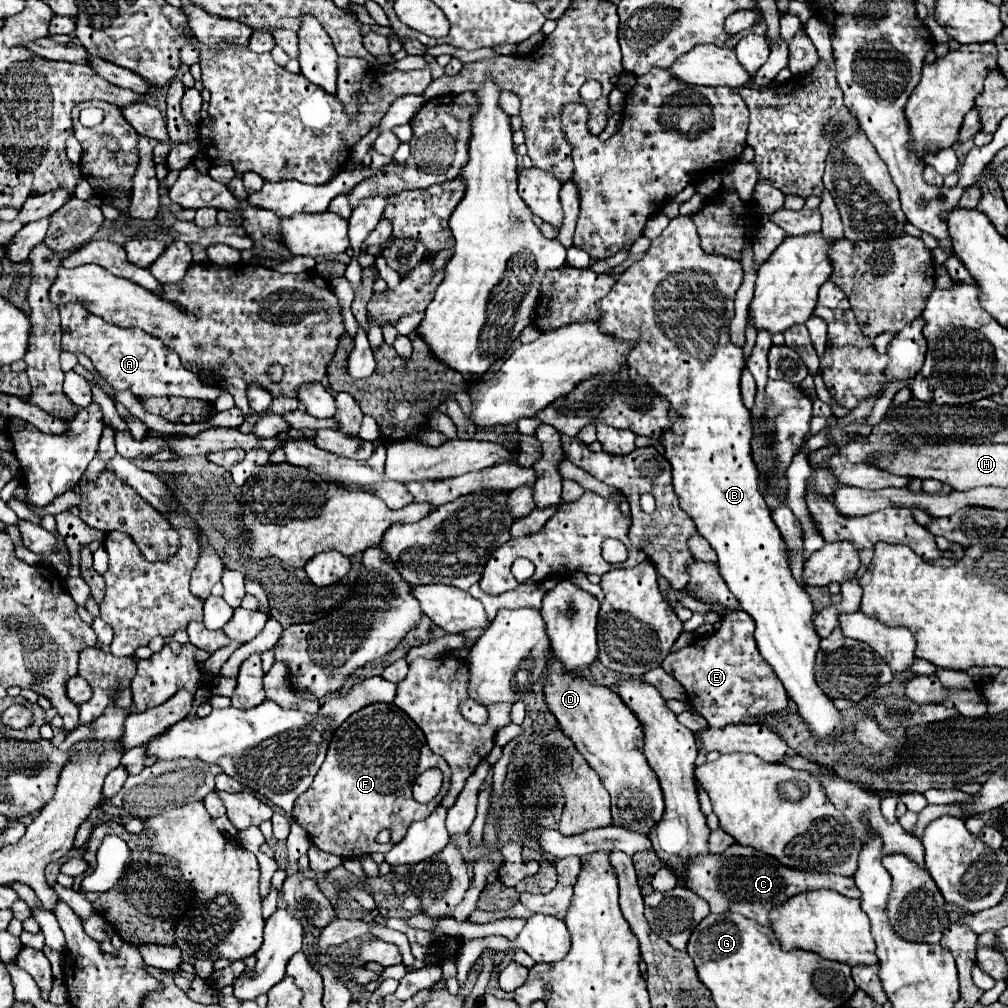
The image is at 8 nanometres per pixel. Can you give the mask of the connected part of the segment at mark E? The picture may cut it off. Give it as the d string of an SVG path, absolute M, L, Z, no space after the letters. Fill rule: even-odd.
M738 610L738 612L724 616L720 628L714 634L702 636L702 638L694 640L690 646L668 654L668 658L662 664L662 668L684 686L684 690L688 692L690 704L696 708L698 714L702 714L708 720L708 726L712 726L712 728L720 728L724 724L740 724L740 722L754 724L758 716L788 710L788 694L786 694L784 686L780 684L780 680L776 678L776 674L772 672L770 664L766 660L762 660L752 634L754 634L752 616Z

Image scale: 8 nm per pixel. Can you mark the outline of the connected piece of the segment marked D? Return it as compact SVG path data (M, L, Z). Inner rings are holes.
M552 652L548 654L544 696L548 710L556 716L562 732L576 744L576 750L580 750L604 782L612 798L612 824L648 834L664 812L664 798L658 778L642 752L644 730L634 712L610 688L594 684L576 672L566 672Z

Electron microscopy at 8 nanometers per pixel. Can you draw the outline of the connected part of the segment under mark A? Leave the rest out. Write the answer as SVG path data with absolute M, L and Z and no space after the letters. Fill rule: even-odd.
M60 304L62 318L62 348L68 352L84 352L96 372L114 388L114 390L132 390L136 398L146 396L186 396L202 398L214 402L225 390L219 386L202 384L198 374L184 370L180 358L174 350L166 348L164 342L156 336L150 336L144 330L132 328L122 330L106 324L102 318L90 314L80 304Z

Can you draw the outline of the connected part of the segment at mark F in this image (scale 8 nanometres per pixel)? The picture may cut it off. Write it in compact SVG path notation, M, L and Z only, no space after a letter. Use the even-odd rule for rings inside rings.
M374 702L374 704L368 704L362 710L354 712L334 732L326 760L320 766L320 772L316 774L308 792L304 792L304 796L300 796L300 800L296 800L292 816L310 834L312 844L324 852L330 852L334 856L348 858L348 860L360 858L366 854L374 854L374 852L384 854L404 838L404 834L412 822L428 818L430 812L434 812L440 806L448 788L450 788L450 766L428 748L422 730L408 718L406 712L402 712L394 704ZM428 768L442 770L444 784L442 784L440 794L434 800L430 800L428 804L418 804L412 798L412 784L414 784L416 776L420 776ZM380 830L390 830L392 838L388 844L376 842L376 836Z

